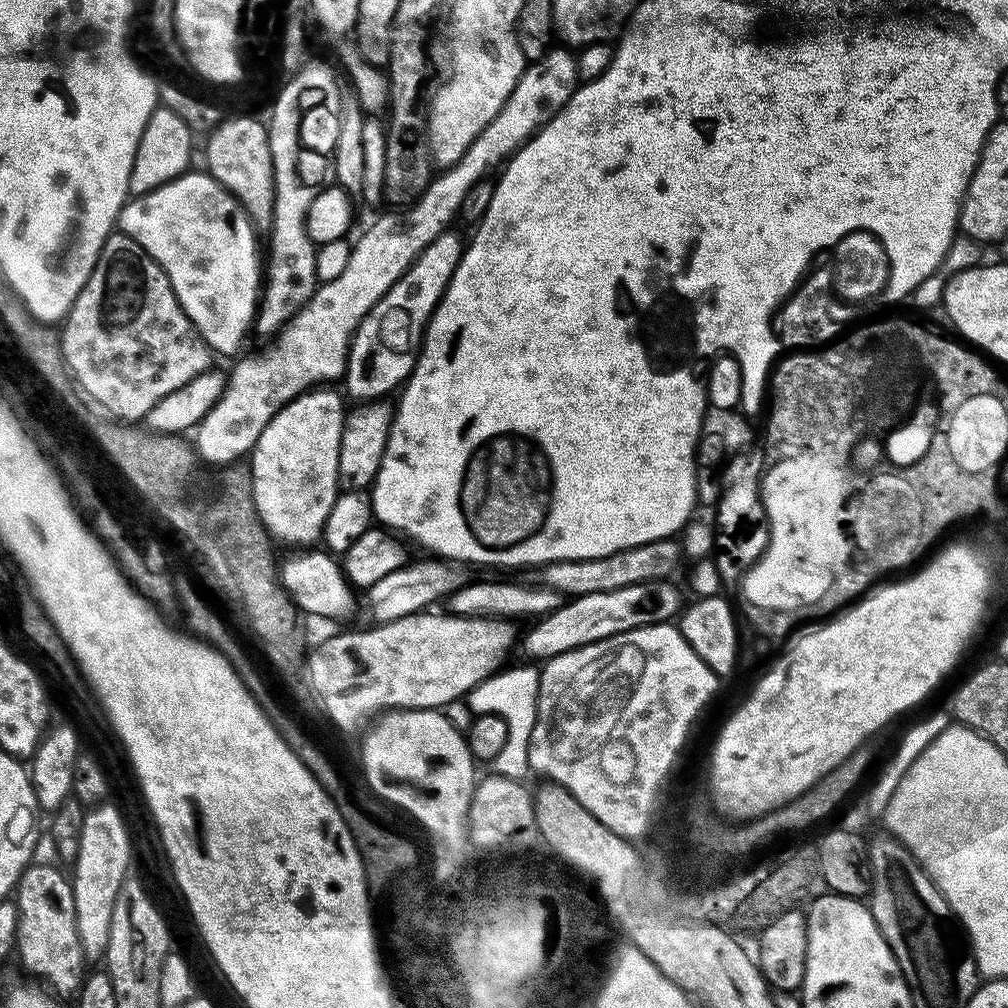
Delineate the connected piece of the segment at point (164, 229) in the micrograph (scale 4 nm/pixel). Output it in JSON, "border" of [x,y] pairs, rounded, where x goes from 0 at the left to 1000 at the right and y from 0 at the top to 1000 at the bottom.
{"border":[[[188,169],[183,174],[169,180],[169,182],[162,183],[161,186],[154,187],[151,190],[146,190],[143,194],[128,197],[123,205],[119,207],[117,222],[126,233],[133,235],[140,242],[143,246],[143,251],[154,262],[161,264],[161,268],[169,276],[169,284],[177,296],[181,308],[188,315],[188,319],[194,324],[194,328],[198,330],[198,334],[206,340],[211,350],[218,352],[219,349],[222,353],[231,352],[230,354],[233,354],[239,348],[237,345],[242,341],[242,332],[248,329],[248,326],[251,324],[256,309],[256,295],[260,290],[260,250],[259,247],[258,250],[254,247],[254,234],[256,234],[256,230],[255,227],[251,226],[250,219],[246,217],[238,201],[211,175],[207,175],[205,170],[198,169],[198,171],[193,171],[193,169]]]}

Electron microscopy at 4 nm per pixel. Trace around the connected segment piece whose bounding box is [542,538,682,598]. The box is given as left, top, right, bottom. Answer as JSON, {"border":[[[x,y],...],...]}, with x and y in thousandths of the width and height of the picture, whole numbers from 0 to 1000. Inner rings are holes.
{"border":[[[670,535],[650,536],[610,548],[588,556],[556,556],[553,560],[539,561],[539,578],[563,592],[593,589],[617,581],[629,581],[646,575],[663,575],[677,555],[676,541]]]}

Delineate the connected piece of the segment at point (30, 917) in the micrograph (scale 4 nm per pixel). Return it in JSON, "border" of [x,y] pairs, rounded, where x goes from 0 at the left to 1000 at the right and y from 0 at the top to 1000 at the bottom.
{"border":[[[29,856],[14,882],[17,903],[14,944],[20,947],[25,962],[37,968],[33,968],[37,973],[47,977],[57,989],[67,990],[70,984],[71,987],[78,985],[85,967],[85,949],[77,931],[71,874],[58,862],[36,856]]]}

